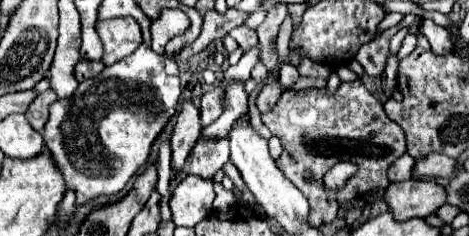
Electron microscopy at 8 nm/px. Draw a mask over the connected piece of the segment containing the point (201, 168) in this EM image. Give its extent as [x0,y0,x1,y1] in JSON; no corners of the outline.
[170,137,230,191]

